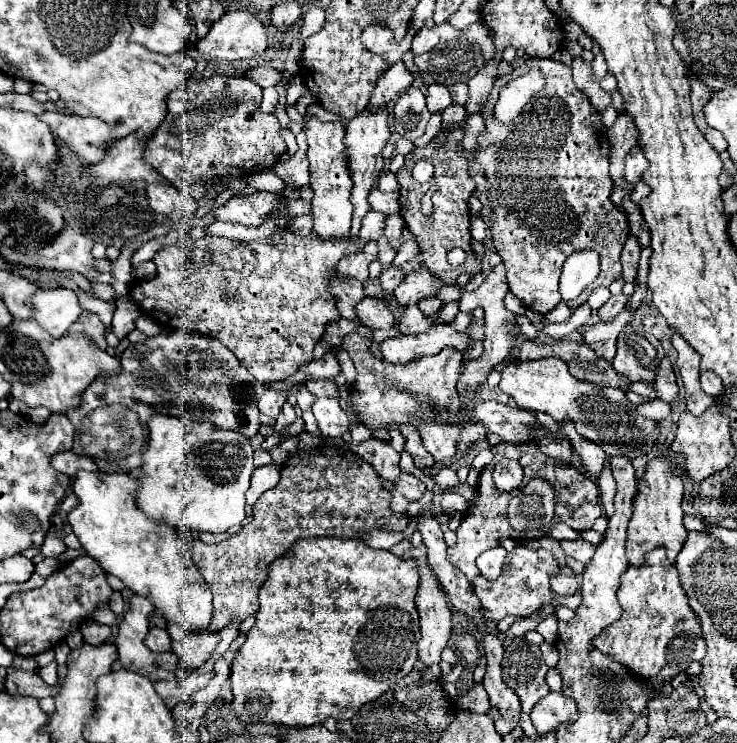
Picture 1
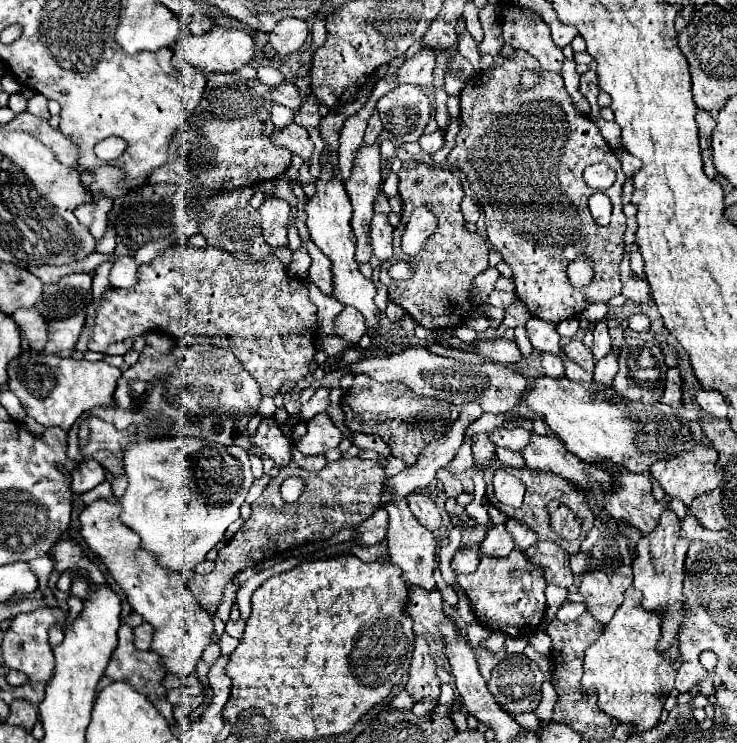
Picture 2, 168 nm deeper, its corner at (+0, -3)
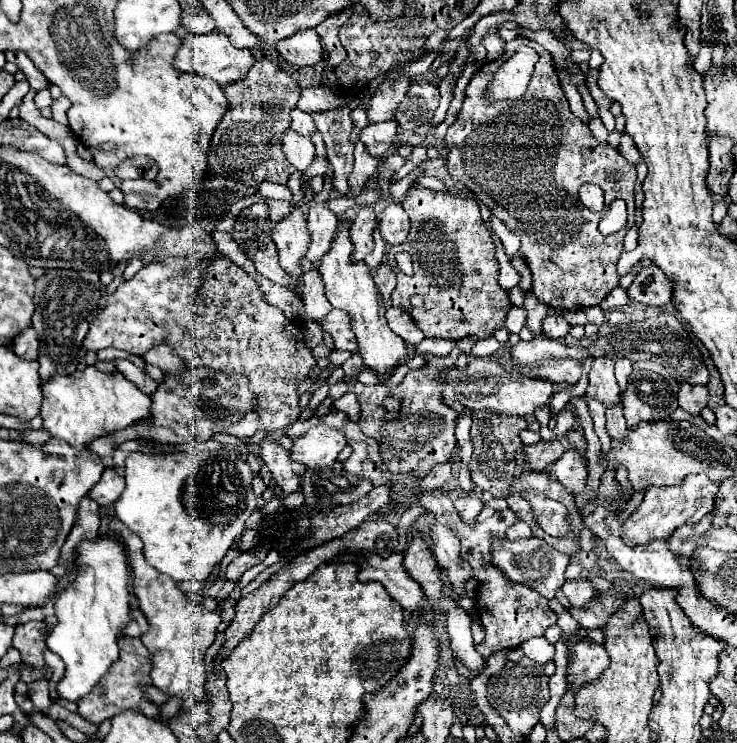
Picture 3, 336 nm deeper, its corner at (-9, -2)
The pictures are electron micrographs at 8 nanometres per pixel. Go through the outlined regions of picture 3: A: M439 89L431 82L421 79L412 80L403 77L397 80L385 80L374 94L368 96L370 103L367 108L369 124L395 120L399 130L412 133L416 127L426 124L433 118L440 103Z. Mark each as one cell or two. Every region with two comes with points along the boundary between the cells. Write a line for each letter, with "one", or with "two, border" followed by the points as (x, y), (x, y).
A: two, border (412, 80), (405, 91), (403, 100), (395, 110), (395, 119)

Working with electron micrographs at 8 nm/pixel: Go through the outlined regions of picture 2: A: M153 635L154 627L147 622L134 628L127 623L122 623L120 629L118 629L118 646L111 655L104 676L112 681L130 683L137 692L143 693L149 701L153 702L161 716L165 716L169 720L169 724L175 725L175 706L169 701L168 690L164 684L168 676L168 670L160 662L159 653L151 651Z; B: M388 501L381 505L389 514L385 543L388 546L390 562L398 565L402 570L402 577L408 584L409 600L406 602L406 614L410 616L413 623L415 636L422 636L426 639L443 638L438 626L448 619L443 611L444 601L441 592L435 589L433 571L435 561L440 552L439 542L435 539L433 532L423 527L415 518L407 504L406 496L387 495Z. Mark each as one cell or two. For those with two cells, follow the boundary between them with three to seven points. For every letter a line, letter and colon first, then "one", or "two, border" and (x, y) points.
A: two, border (134, 628), (133, 643), (141, 650), (150, 651)
B: two, border (408, 584), (417, 584), (427, 589), (434, 588)

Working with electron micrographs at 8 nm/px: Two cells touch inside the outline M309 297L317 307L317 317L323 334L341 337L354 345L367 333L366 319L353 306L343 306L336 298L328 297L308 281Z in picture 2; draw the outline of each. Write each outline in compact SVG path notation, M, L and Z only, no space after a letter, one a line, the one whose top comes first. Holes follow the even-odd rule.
M308 281L309 297L317 307L317 317L320 323L320 330L323 334L334 335L334 322L337 321L338 314L344 306L336 298L328 297L322 293L321 289Z
M344 306L334 322L334 334L354 345L367 333L366 319L353 306Z

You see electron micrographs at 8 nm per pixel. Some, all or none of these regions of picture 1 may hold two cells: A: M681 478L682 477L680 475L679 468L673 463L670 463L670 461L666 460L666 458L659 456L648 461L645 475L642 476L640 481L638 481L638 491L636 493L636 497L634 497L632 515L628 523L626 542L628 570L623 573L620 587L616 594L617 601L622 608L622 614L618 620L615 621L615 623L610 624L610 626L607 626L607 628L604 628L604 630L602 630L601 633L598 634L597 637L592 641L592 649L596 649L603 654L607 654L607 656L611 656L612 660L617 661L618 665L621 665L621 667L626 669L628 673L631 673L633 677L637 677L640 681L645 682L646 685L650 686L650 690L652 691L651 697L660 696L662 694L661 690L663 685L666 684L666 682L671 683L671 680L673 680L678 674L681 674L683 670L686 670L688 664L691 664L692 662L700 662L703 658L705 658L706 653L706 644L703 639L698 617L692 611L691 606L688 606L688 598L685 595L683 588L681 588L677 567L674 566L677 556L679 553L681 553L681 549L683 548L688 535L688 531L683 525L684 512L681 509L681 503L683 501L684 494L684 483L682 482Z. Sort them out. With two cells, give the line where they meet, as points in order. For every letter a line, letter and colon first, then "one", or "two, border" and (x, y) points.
A: two, border (674, 564), (666, 557), (665, 549), (657, 546), (644, 555), (642, 565), (628, 567)

